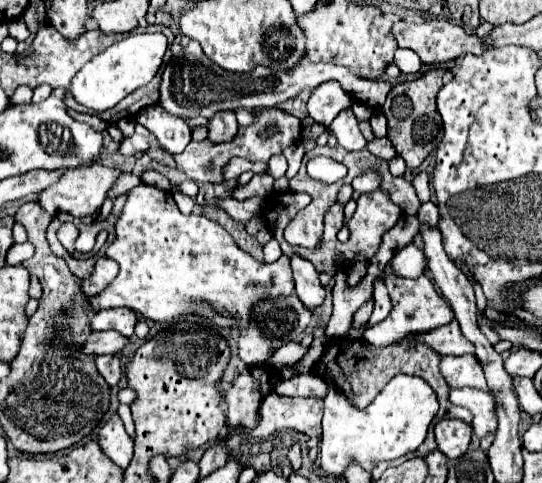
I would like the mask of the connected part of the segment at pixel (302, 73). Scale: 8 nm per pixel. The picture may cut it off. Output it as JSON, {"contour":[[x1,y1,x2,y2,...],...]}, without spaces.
{"contour":[[189,42,183,48,181,56,175,56,163,70,163,82,161,82,161,98,159,104,167,110,173,112,175,116,181,118,211,118,217,110,233,110,233,108,249,108,249,110,261,110,261,108,273,108,279,106,281,102,297,96,305,88,317,88,319,84,327,80,337,80,345,92,349,92,353,98,359,102,371,106,373,110,381,110,387,92,391,90,389,82,383,80,365,80,349,72,347,68,335,66,335,64,309,64,301,60,295,68,277,72,269,66,257,66,253,72,245,74,235,74,235,72,225,72,217,64,213,64,201,50,197,42]]}

